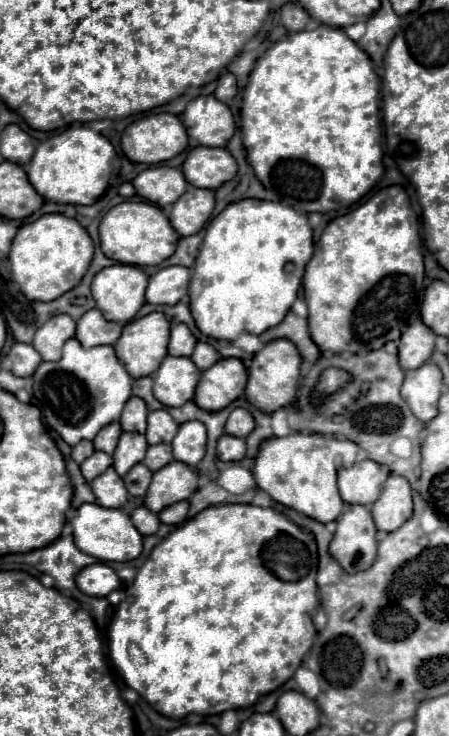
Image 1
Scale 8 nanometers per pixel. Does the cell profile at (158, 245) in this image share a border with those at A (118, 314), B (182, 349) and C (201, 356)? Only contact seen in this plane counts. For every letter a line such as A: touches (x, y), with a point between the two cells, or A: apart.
A: touches (130, 264)
B: apart
C: apart

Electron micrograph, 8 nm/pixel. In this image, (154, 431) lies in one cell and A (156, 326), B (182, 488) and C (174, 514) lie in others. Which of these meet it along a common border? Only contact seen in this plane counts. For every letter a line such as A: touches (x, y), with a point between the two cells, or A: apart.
A: apart
B: apart
C: apart

